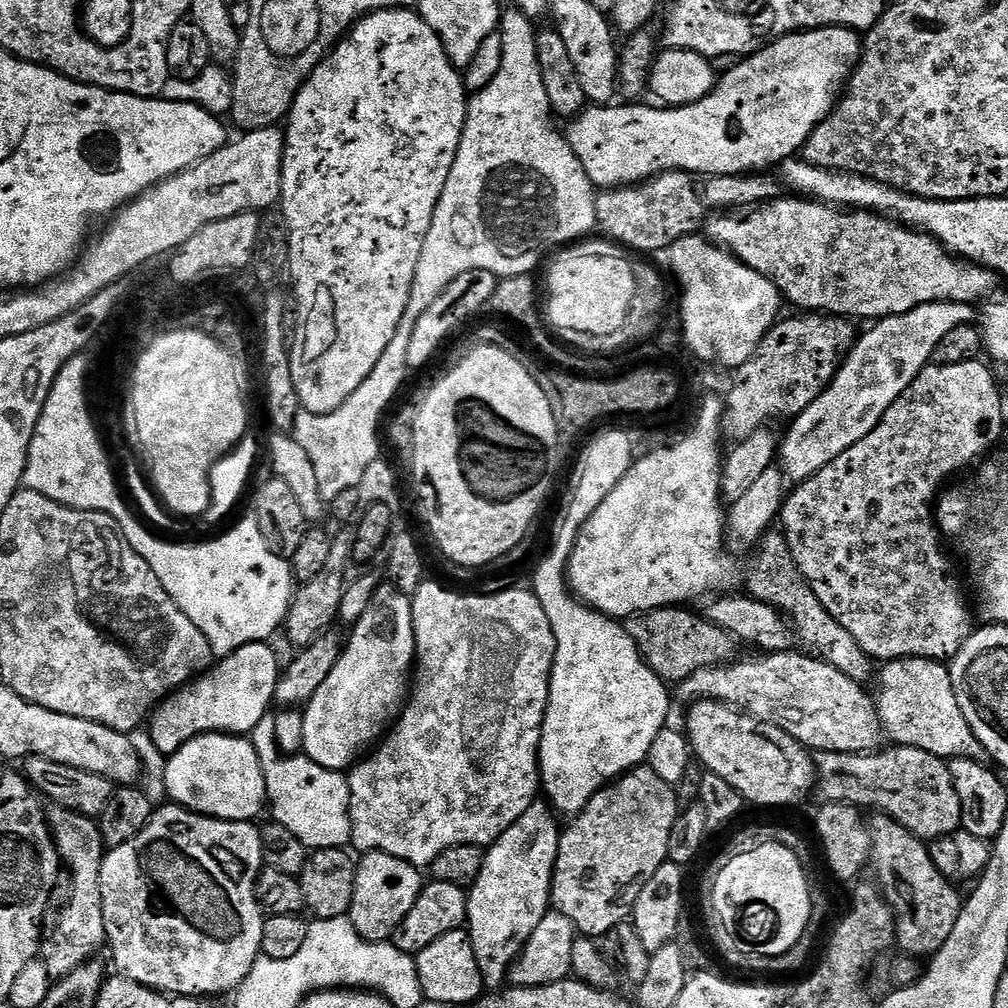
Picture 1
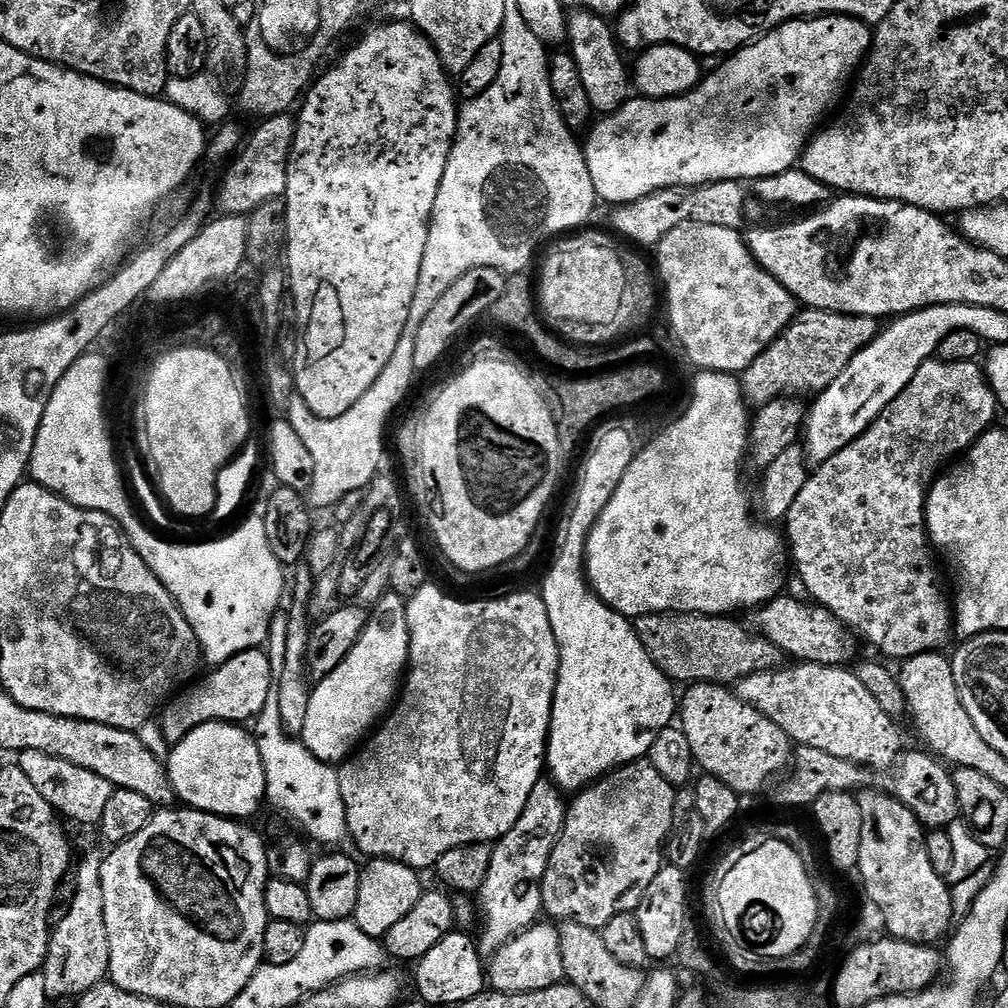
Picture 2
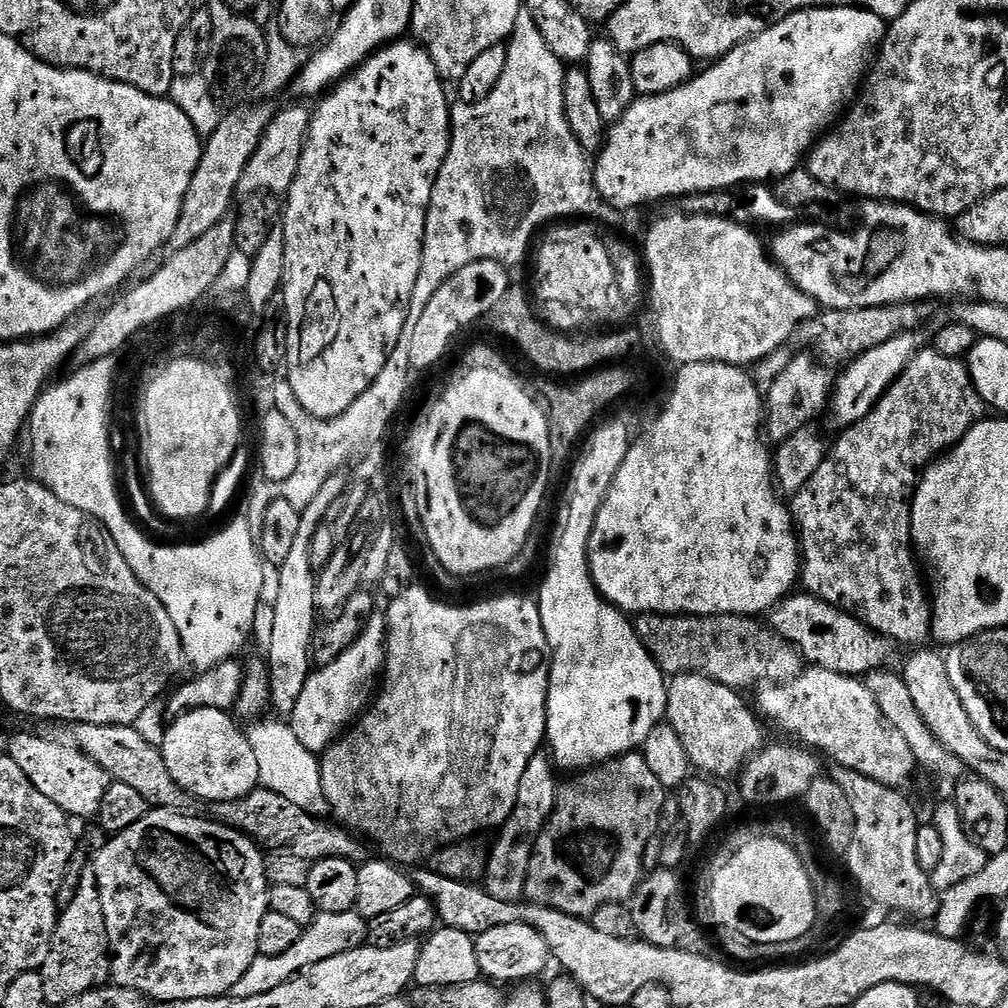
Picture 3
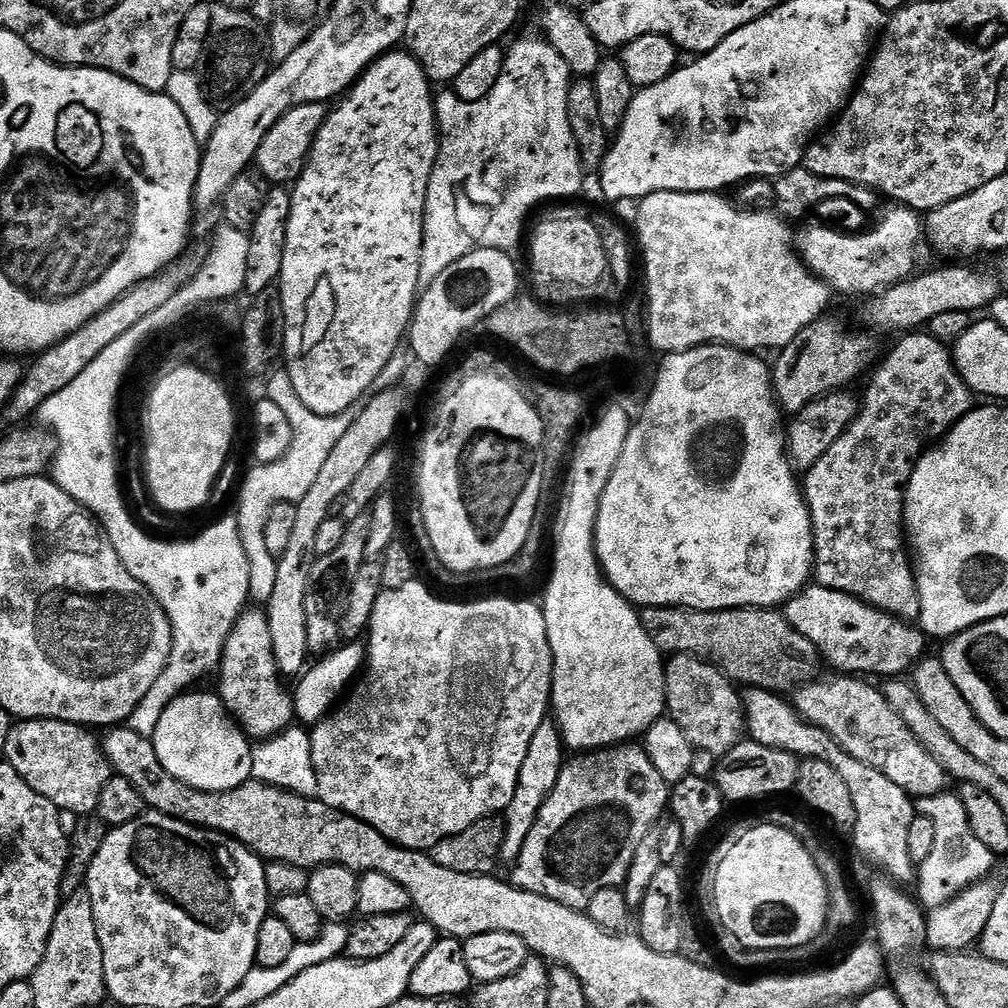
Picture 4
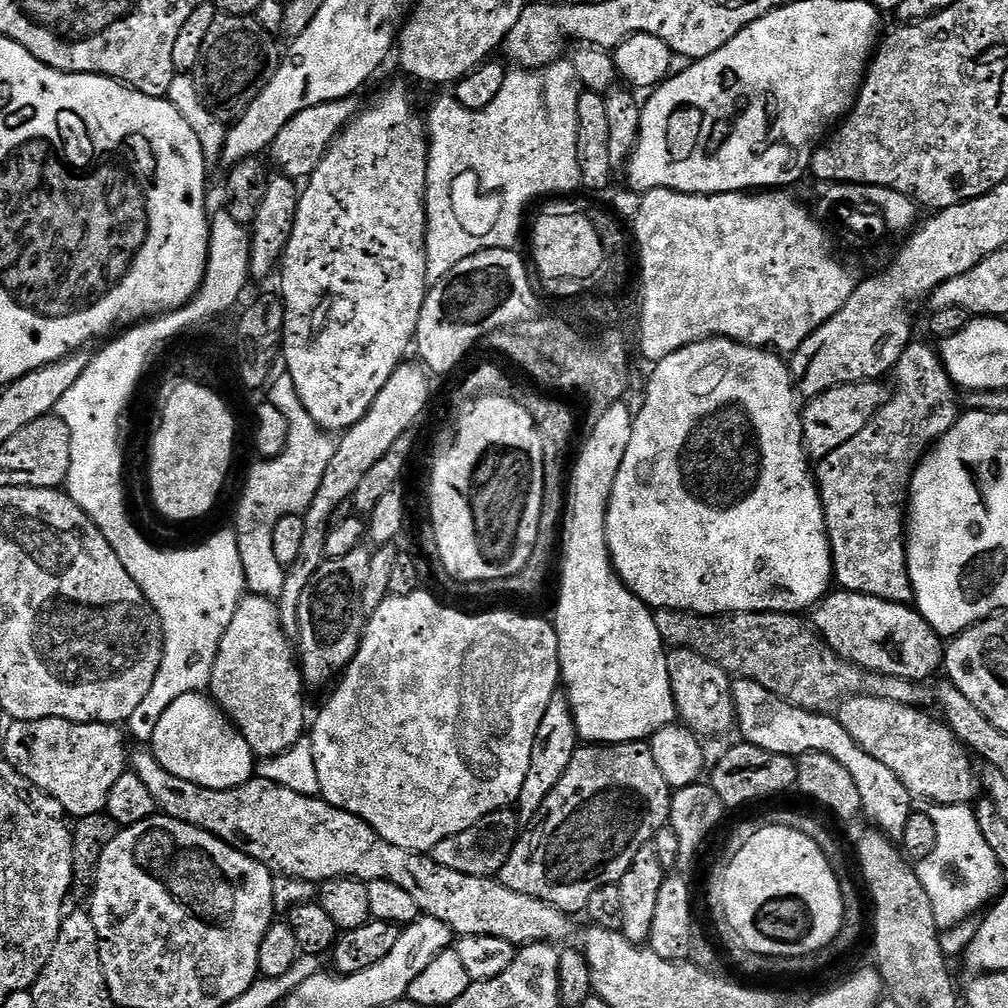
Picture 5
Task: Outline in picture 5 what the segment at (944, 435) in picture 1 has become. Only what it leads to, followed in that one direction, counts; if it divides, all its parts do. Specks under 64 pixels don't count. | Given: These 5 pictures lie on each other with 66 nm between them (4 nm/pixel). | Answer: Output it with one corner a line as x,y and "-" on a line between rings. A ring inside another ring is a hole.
913,342
908,345
906,352
909,357
911,355
920,356
920,368
901,367
899,369
899,372
901,371
900,385
897,386
896,392
894,388
888,400
862,426
862,430
858,430
858,434
854,434
854,438
850,438
848,442
842,442
842,446
835,448
830,455
825,456
823,460
815,465
814,479
820,495
820,505
824,508
824,528
828,532
828,544
832,548
832,575
835,583
845,592
857,592
858,594
889,600
890,602
911,605
913,603
912,587
908,577
908,563
906,562
906,552
904,550
906,543
906,493
912,479
912,473
916,471
916,466
920,463
922,457
941,436
944,436
956,424
958,419
956,395
958,395
958,392
953,385
952,379
949,378
947,370
944,368
943,361
938,359
935,351
931,352
926,345

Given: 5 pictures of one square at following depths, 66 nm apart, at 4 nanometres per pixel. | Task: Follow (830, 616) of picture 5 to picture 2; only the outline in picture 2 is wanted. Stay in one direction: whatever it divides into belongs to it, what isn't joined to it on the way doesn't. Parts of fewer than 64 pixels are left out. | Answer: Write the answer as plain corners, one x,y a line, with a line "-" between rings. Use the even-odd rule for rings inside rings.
777,595
751,613
751,627
759,635
766,637
785,657
793,656
793,661
806,664
847,665
847,660
856,652
857,641
853,633
845,628
844,623
838,618
834,618
834,614
830,614
815,603
807,603
803,604
792,596

